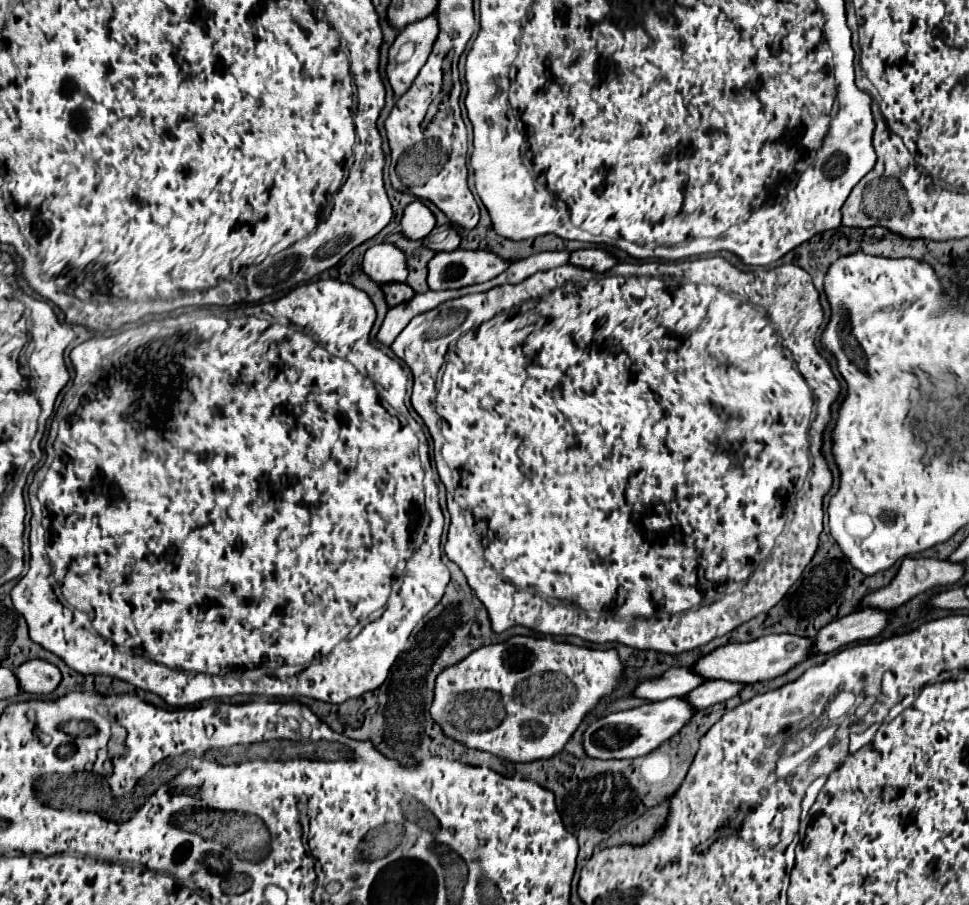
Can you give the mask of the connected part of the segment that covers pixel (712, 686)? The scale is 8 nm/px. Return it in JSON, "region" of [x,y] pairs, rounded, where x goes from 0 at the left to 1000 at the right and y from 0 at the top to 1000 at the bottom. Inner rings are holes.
{"region":[[[732,751],[728,756],[721,756],[715,765],[711,765],[707,769],[707,773],[713,778],[715,785],[725,785],[732,782],[740,776],[752,773],[754,769],[759,769],[767,758],[759,756],[759,754],[746,754],[746,751]]]}

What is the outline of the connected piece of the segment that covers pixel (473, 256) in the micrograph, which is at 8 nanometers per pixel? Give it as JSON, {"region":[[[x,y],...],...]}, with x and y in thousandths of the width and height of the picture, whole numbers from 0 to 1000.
{"region":[[[467,276],[453,278],[443,290],[443,318],[463,320],[503,312],[525,294],[523,287],[501,276]]]}

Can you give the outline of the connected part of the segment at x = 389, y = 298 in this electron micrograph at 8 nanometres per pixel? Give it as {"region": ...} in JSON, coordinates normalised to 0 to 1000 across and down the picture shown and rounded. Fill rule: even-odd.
{"region":[[[397,314],[397,316],[393,316],[393,320],[397,325],[399,338],[410,338],[428,327],[428,323],[420,314]]]}

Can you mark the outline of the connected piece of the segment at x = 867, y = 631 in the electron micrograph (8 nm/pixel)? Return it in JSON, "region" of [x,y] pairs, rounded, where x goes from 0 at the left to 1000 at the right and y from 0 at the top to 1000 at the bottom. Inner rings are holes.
{"region":[[[903,672],[882,674],[866,685],[860,685],[858,690],[849,692],[843,698],[843,703],[839,705],[837,725],[856,723],[878,709],[907,703],[909,696],[915,692],[915,687],[917,687],[917,676],[913,674],[903,674]]]}

